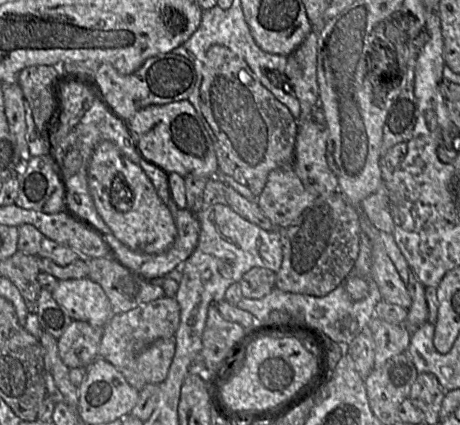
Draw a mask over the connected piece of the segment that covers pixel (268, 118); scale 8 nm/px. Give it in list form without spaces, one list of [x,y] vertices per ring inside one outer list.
[[[215,45],[207,51],[190,102],[210,127],[217,144],[242,172],[255,197],[261,194],[272,170],[293,165],[296,119],[229,48]]]

